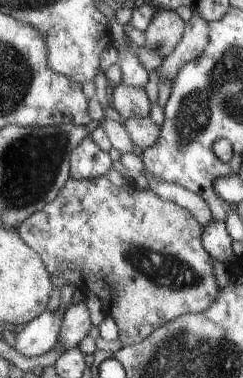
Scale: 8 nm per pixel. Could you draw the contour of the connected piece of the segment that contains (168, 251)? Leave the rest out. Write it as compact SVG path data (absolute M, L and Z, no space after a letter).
M72 176L69 184L62 190L58 199L49 203L42 211L31 215L16 229L45 258L46 265L50 273L53 274L55 288L61 288L70 283L79 287L80 282L84 281L89 288L89 293L95 293L104 301L104 312L106 315L116 314L115 318L121 329L120 341L124 346L127 346L145 340L156 328L160 328L161 325L176 319L176 317L182 314L199 314L205 312L209 308L209 305L213 304L214 300L217 300L218 283L216 283L216 277L214 277L214 267L212 267L212 259L210 259L211 255L208 255L205 247L202 247L203 243L200 243L202 227L198 225L198 222L194 214L190 213L190 210L184 209L176 202L161 198L151 189L136 189L133 183L128 183L124 186L114 185L107 176L98 178L97 180L77 180Z

